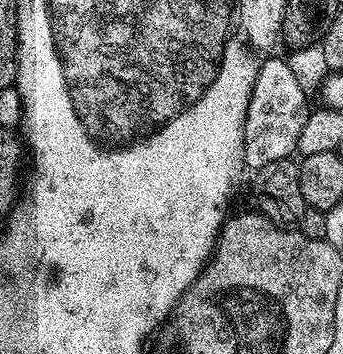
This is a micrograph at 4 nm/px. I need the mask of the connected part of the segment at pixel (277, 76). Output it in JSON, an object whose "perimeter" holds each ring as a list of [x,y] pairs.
{"perimeter":[[[272,56],[262,65],[250,96],[245,128],[243,129],[243,160],[251,170],[276,160],[292,157],[298,151],[301,132],[309,115],[308,91],[303,89],[289,62]]]}

